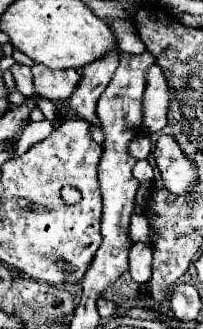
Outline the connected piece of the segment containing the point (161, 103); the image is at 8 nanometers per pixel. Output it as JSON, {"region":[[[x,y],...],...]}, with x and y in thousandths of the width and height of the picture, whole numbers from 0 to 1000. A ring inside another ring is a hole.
{"region":[[[744,198],[724,216],[724,271],[704,289],[704,380],[734,404],[764,404],[823,380],[823,340],[842,264],[783,198]]]}

